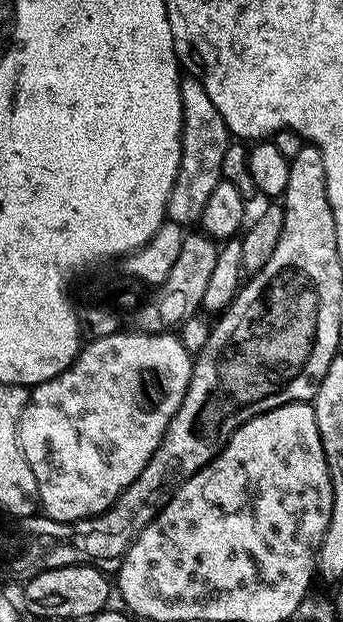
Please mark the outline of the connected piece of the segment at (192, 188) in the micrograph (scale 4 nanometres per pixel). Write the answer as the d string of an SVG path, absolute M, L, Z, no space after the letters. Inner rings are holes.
M181 78L180 92L184 114L182 161L178 177L174 181L174 189L170 193L166 215L171 222L188 229L199 224L202 211L206 209L206 201L210 201L210 193L214 193L214 185L221 181L222 156L226 153L230 136L226 121L222 121L222 113L218 113L214 101L210 101L210 96L206 94L206 89L202 89L199 79Z

